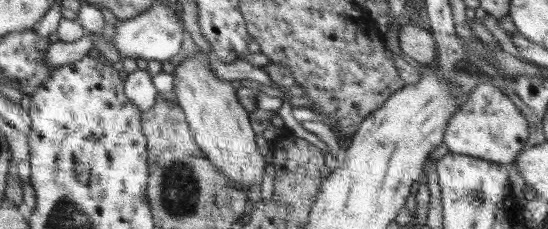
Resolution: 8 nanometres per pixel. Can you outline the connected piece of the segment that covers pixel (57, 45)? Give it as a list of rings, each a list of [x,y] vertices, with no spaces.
[[[85,34],[82,38],[74,42],[57,42],[49,43],[47,54],[45,54],[45,63],[51,68],[62,66],[70,62],[76,62],[83,56],[86,56],[94,47],[95,38],[92,35]]]

